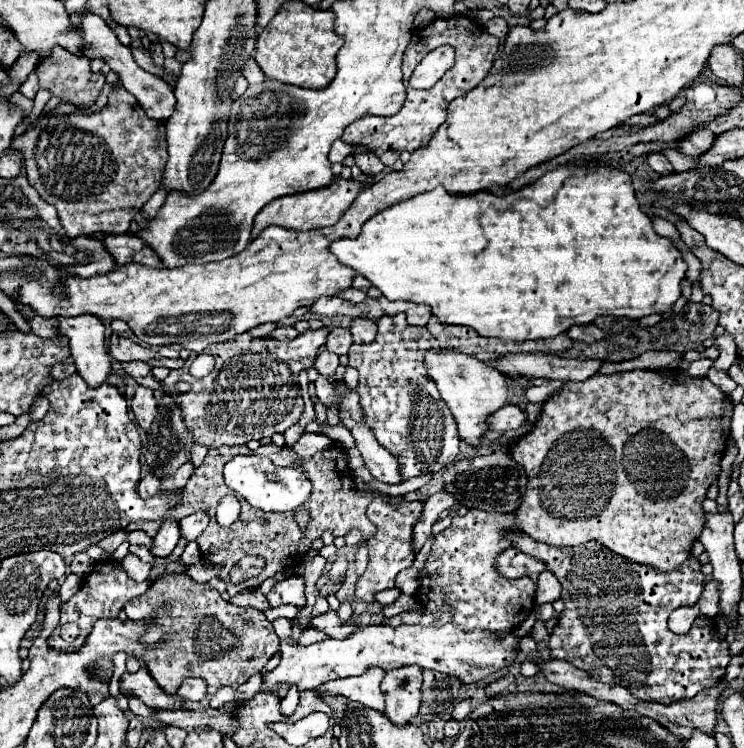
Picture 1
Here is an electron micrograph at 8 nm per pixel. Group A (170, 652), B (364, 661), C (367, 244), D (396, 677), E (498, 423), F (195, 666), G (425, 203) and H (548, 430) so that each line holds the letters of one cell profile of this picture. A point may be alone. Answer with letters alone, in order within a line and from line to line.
A F
B
C G
D
E
H

